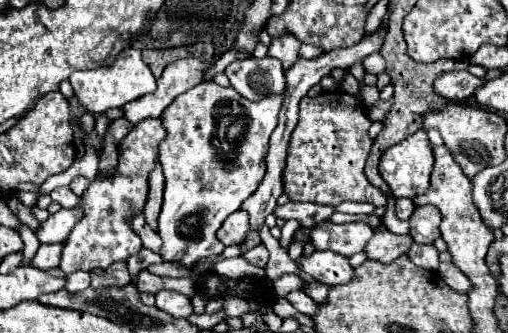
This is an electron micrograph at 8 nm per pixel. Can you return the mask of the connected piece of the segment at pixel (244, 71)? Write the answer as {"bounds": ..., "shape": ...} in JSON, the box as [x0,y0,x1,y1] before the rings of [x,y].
{"bounds":[225,59,285,101],"shape":[[[243,59],[227,65],[225,75],[231,87],[249,101],[261,101],[269,95],[279,95],[285,89],[285,71],[279,59]]]}

